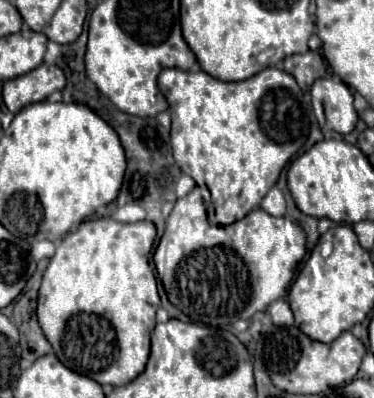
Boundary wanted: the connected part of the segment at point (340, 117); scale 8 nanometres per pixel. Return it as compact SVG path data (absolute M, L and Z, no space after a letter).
M321 78L311 88L313 102L321 102L323 118L319 116L319 126L323 130L335 130L339 134L349 134L357 124L357 112L353 108L353 94L347 84L337 78Z

